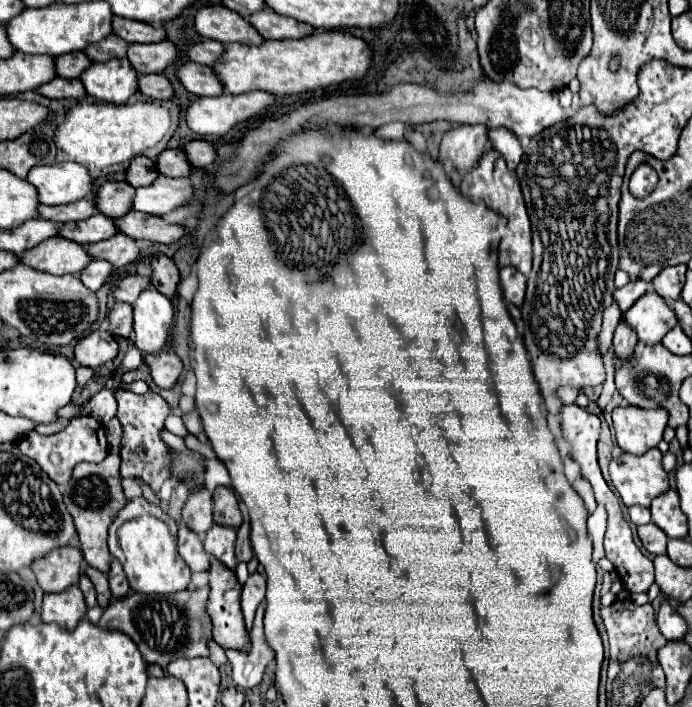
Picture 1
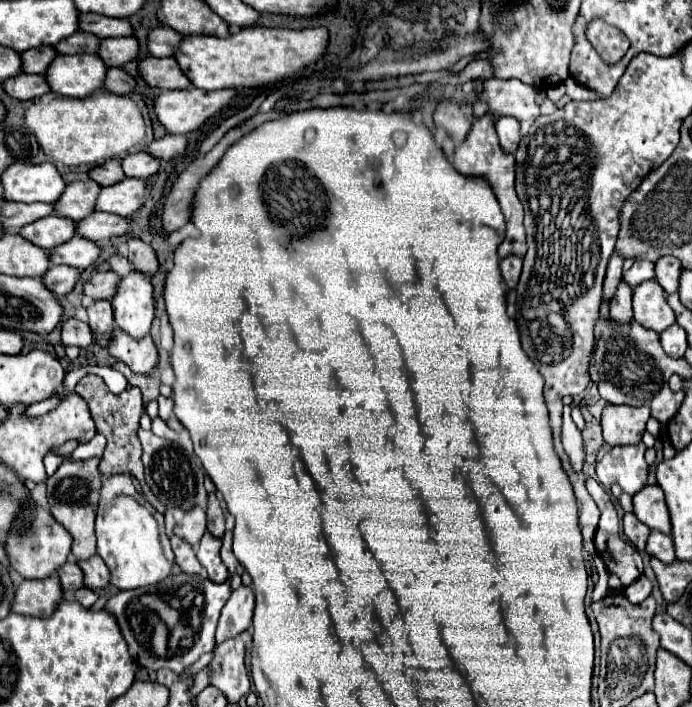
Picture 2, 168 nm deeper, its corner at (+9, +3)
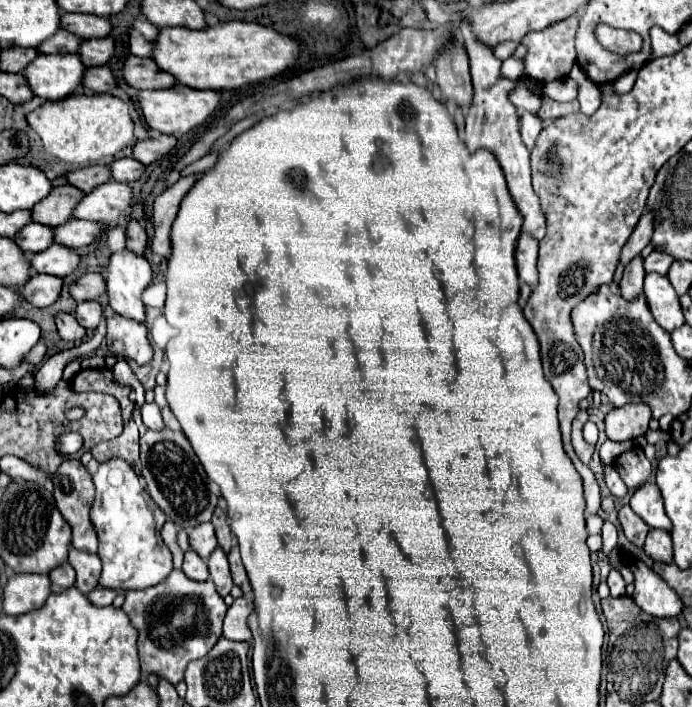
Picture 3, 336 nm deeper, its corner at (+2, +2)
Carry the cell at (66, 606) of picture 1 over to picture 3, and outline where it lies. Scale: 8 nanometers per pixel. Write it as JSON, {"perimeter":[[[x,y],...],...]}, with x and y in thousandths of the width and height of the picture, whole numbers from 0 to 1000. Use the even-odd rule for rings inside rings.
{"perimeter":[[[29,810],[12,819],[6,833],[6,867],[32,870],[58,861],[72,844],[72,816],[69,813],[40,813]]]}

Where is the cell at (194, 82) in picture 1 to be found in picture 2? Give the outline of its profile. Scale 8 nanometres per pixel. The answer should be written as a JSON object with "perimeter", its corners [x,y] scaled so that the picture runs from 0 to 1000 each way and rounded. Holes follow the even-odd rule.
{"perimeter":[[[212,79],[198,88],[198,99],[204,110],[233,127],[247,127],[247,124],[270,124],[276,116],[270,116],[270,107],[259,99],[259,91],[250,82],[221,82]]]}

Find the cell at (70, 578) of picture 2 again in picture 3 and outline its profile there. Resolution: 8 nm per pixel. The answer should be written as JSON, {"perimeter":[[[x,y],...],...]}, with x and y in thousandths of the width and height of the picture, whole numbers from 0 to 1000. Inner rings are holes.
{"perimeter":[[[90,796],[78,808],[72,808],[72,819],[75,819],[75,839],[90,839],[107,827],[110,808],[101,802],[101,796]]]}

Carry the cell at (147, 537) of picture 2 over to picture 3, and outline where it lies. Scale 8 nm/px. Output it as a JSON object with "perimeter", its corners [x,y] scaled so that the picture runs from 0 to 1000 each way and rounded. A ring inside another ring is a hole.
{"perimeter":[[[171,646],[145,655],[133,678],[139,686],[139,709],[133,714],[130,731],[145,762],[145,827],[194,836],[234,825],[234,819],[240,819],[240,813],[246,813],[250,806],[249,784],[233,760],[240,728],[205,692],[202,675],[194,669],[194,663]]]}

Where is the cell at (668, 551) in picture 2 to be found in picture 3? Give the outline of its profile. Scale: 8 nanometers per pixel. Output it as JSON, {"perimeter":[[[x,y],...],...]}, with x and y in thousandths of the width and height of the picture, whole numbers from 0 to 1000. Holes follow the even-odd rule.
{"perimeter":[[[939,748],[939,757],[934,760],[931,779],[939,791],[957,793],[957,796],[971,796],[974,777],[971,777],[971,762],[965,751],[957,748]]]}

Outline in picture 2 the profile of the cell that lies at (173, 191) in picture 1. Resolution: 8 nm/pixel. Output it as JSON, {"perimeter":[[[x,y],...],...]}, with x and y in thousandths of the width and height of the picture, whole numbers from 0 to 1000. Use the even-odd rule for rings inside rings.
{"perimeter":[[[178,252],[175,257],[163,263],[146,266],[140,286],[137,286],[137,297],[186,308],[192,306],[192,300],[204,294],[210,269],[212,269],[210,257],[198,252]]]}

